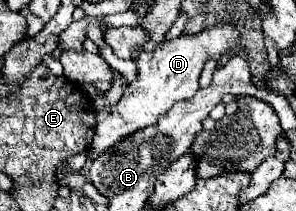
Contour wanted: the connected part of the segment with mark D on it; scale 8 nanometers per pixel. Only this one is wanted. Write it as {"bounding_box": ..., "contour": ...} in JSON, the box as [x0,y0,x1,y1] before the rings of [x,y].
{"bounding_box":[87,21,239,159],"contour":[[[233,21],[221,23],[217,27],[205,29],[199,35],[185,37],[173,41],[163,41],[155,51],[147,53],[141,51],[137,59],[137,79],[127,85],[123,97],[111,105],[97,111],[97,125],[95,125],[95,137],[93,143],[87,149],[89,159],[97,159],[101,153],[111,149],[115,143],[123,141],[125,137],[133,135],[135,131],[141,131],[149,125],[155,125],[161,115],[165,115],[177,101],[187,99],[195,95],[197,91],[197,79],[207,59],[221,59],[223,55],[231,53],[235,49],[239,31],[233,27]]]}

